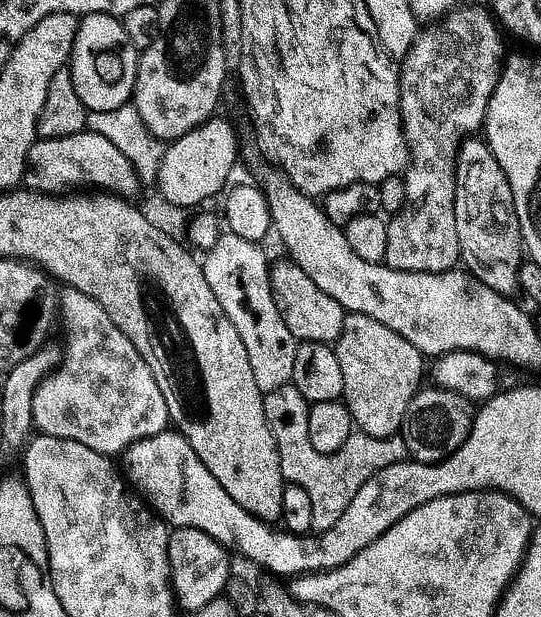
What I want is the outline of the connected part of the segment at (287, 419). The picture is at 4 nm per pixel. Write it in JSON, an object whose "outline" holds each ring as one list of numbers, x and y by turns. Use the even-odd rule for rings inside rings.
{"outline":[[293,384,265,394,263,401,265,418,268,419,269,429,278,445,285,480,289,484,298,485,310,495,310,521,317,534,326,533,336,525,337,520,348,511,348,506,355,499,357,492,373,475,396,465,395,461,386,461,386,465,366,465,366,461,362,461,362,457,366,457,366,445,362,445,362,441,372,441,375,437,361,431,353,432,337,453,322,455,316,451,310,435,311,404,307,403,307,396,300,394],[322,517,326,517,326,521,322,521]]}

